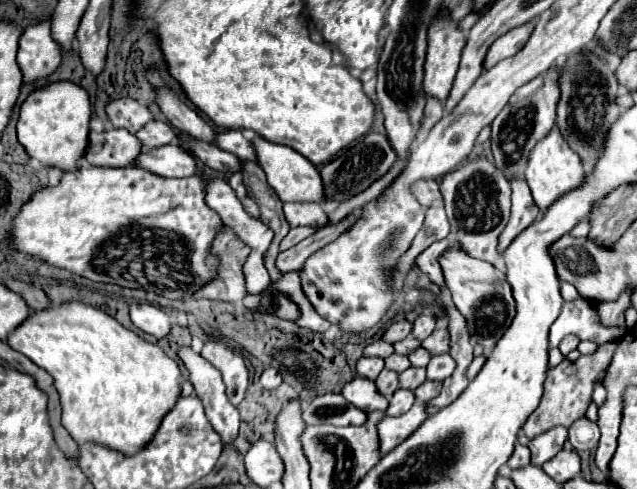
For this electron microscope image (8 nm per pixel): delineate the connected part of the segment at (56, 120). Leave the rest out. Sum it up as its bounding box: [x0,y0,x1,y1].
[17,81,91,171]

